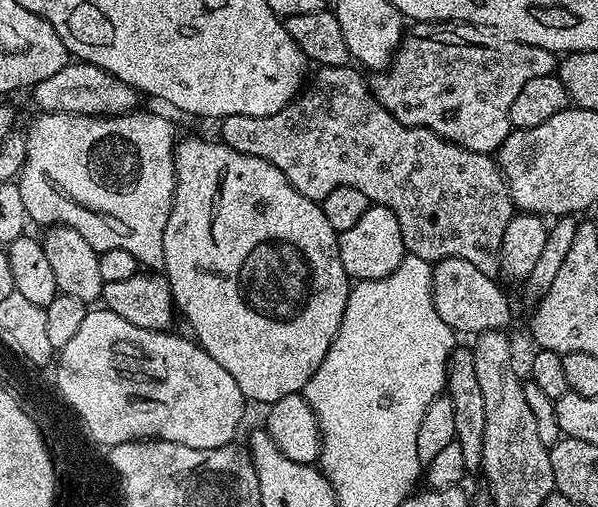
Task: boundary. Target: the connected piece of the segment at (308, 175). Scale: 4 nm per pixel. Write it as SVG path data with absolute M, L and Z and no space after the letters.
M346 64L338 67L317 68L313 77L311 74L302 95L297 96L291 105L274 115L266 115L265 117L230 115L223 118L219 122L219 140L229 145L234 151L242 151L246 155L254 155L258 159L266 159L270 163L274 163L274 167L278 167L278 171L282 171L282 175L286 175L286 179L290 179L292 186L311 201L323 202L324 197L330 195L330 191L334 191L334 187L358 187L358 191L362 191L362 195L366 195L366 199L371 204L390 207L394 211L394 215L398 215L398 227L402 227L404 248L411 256L420 257L429 263L454 256L456 254L456 197L488 197L488 193L492 193L492 197L500 197L500 184L504 182L504 179L500 176L497 158L486 153L475 153L469 149L458 147L429 129L398 123L398 119L394 119L394 115L390 115L390 111L386 111L386 107L382 107L382 103L378 103L366 77L364 81L363 75L365 76L365 74L359 68L356 68L357 70L352 68L356 67Z

